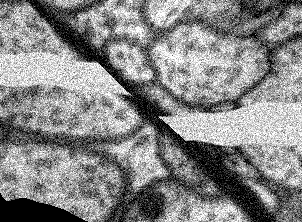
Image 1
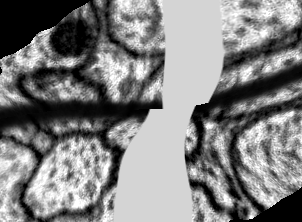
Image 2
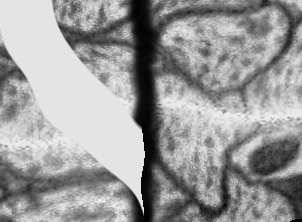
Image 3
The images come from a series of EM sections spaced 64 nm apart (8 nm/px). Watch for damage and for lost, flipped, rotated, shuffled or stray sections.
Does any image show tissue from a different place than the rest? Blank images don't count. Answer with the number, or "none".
none

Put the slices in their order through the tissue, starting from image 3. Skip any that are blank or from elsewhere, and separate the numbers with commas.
3, 1, 2

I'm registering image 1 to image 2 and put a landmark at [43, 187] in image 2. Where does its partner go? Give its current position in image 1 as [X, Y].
[233, 74]

